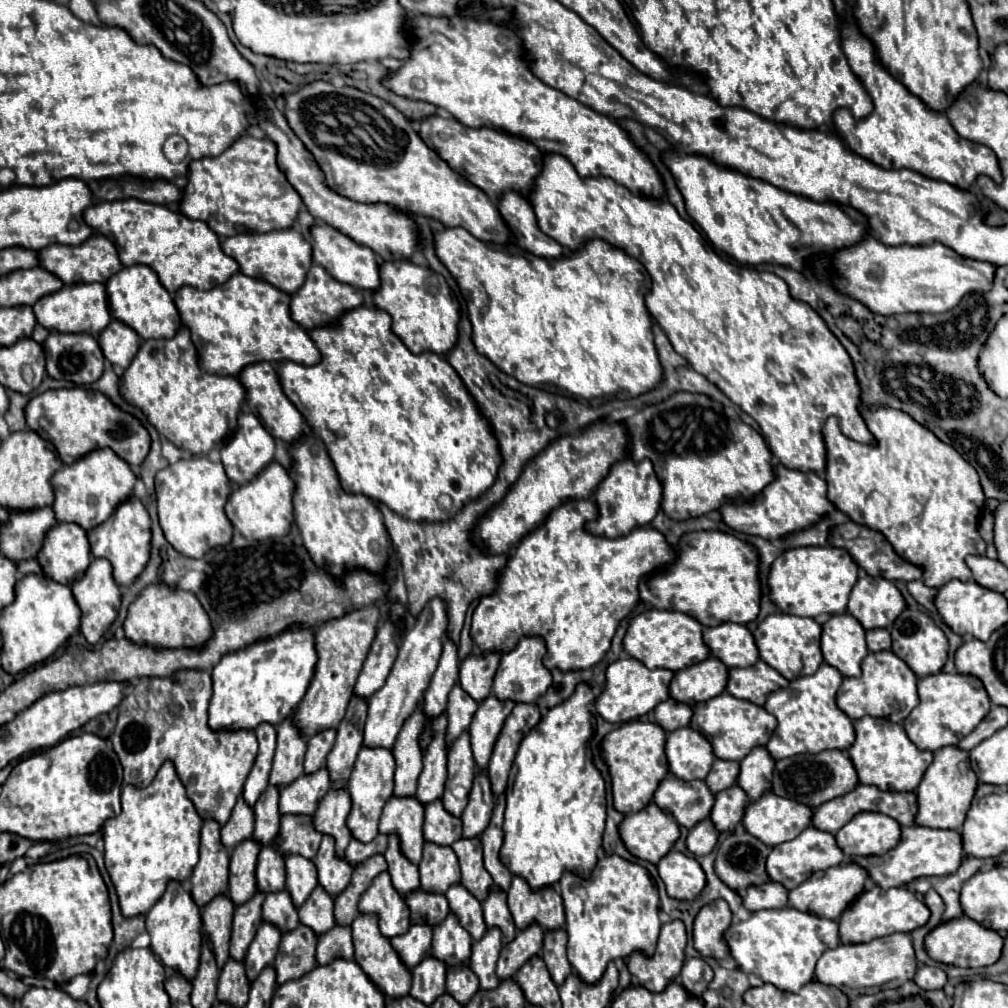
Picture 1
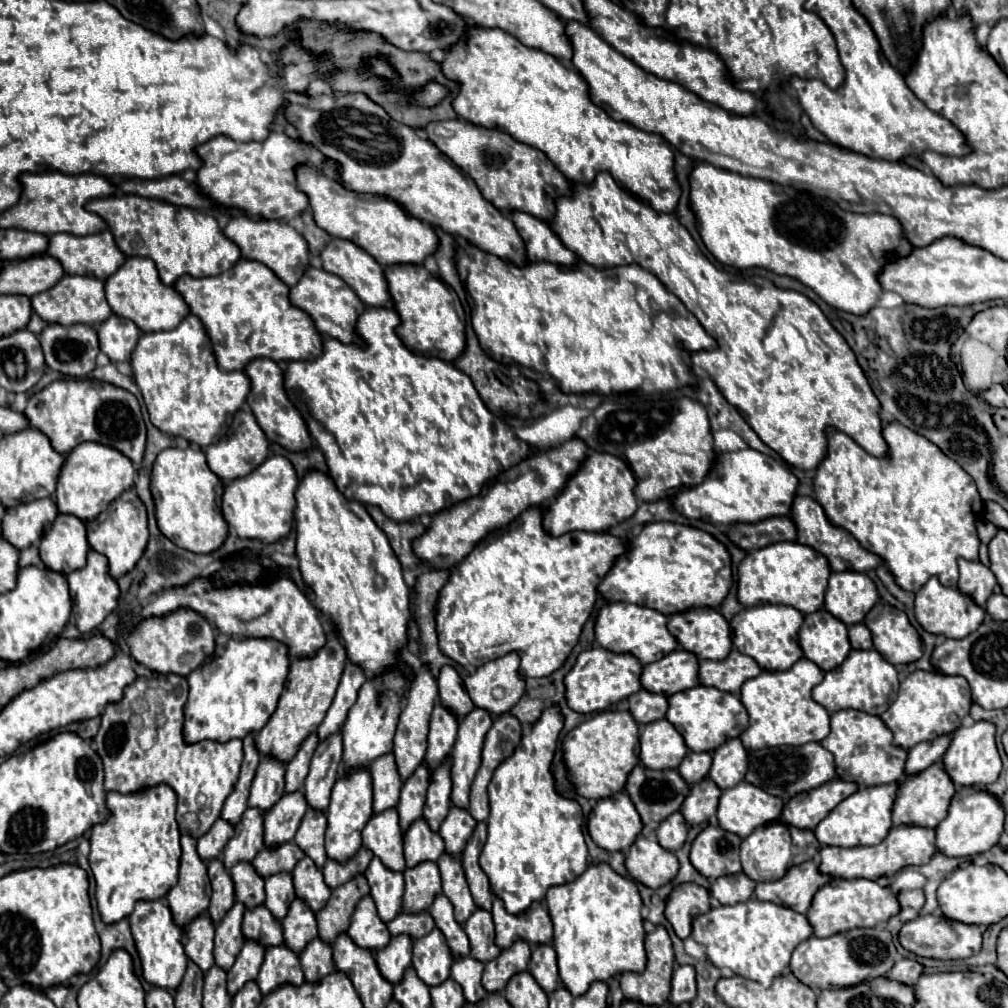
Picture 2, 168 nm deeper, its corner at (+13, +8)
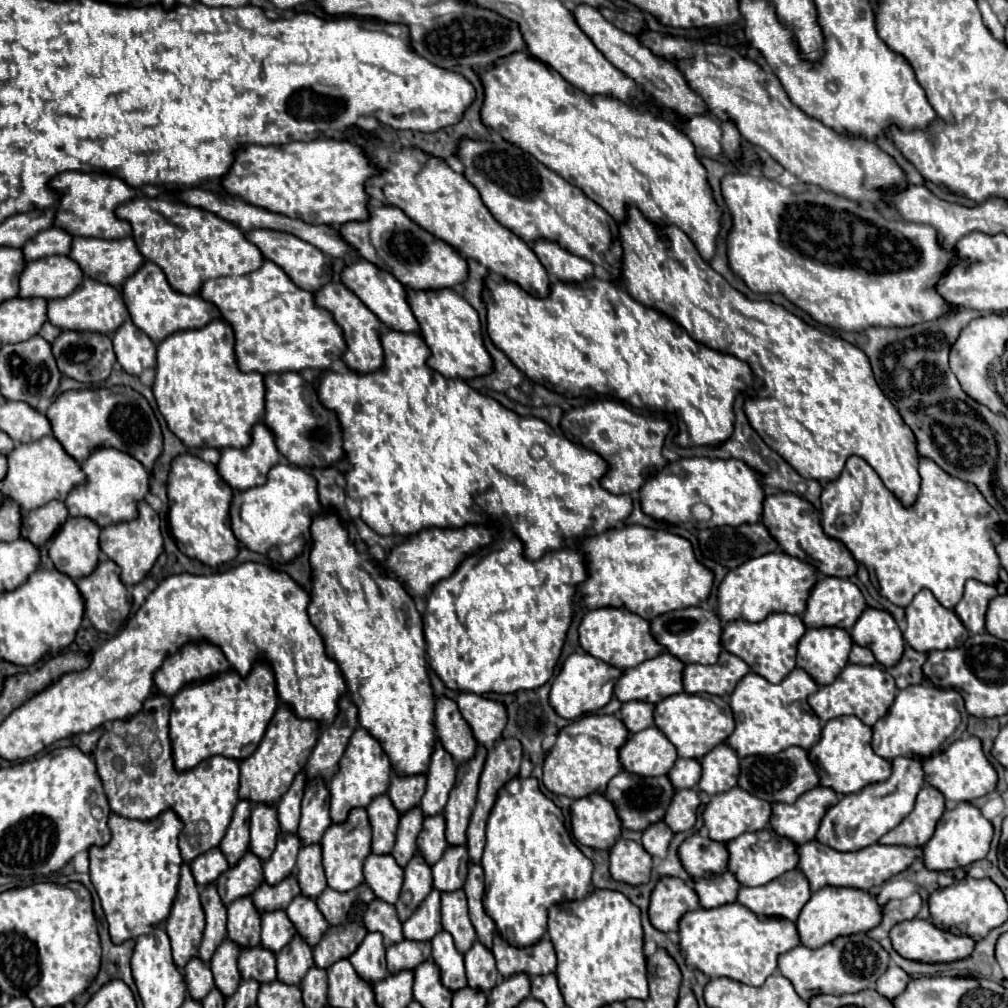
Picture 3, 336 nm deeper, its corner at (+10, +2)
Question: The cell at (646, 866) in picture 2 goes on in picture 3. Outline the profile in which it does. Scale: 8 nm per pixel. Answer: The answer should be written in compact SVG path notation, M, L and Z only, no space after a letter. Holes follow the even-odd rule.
M618 838L610 848L610 874L618 882L626 884L646 884L650 880L650 856L634 840Z

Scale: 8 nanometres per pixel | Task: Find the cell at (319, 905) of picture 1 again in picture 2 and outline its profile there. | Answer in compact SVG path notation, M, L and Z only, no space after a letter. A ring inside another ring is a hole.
M295 898L291 902L289 914L281 920L281 924L283 924L285 942L295 952L301 952L307 946L307 942L311 942L317 936L315 914L309 910L303 898Z

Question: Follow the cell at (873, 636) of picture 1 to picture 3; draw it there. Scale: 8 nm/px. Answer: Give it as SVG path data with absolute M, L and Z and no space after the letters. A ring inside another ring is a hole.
M852 646L852 652L850 652L850 662L852 664L862 664L862 666L874 666L876 660L874 660L874 654L868 650L868 648L862 648L862 646Z

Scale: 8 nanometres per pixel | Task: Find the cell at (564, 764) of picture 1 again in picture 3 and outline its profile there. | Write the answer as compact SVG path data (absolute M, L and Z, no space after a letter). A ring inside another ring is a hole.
M514 778L500 790L486 824L486 846L480 864L486 878L486 894L482 900L484 910L494 920L500 936L516 948L528 948L528 944L540 942L546 934L548 908L560 902L582 900L588 894L594 870L592 862L572 842L564 826L562 810L540 792L534 778Z

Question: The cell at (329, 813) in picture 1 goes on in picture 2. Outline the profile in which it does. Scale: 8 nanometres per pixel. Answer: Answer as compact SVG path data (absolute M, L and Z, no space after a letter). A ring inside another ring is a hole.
M307 808L301 826L295 834L295 844L309 856L315 860L315 864L319 868L323 868L327 854L325 854L325 828L327 828L327 818L321 810L313 810Z

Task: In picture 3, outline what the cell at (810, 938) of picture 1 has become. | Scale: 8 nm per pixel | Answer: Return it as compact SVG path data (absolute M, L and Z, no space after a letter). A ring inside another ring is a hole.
M730 902L712 910L698 908L686 912L678 922L678 936L678 946L688 966L698 968L710 978L726 976L748 986L762 986L764 980L776 972L778 956L800 944L794 922L758 916L738 902Z

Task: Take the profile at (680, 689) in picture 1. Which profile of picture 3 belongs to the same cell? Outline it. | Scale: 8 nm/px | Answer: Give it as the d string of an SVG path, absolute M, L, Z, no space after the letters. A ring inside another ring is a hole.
M664 652L656 658L644 660L636 668L624 670L620 680L616 682L614 696L620 702L642 700L642 702L656 704L664 696L684 692L682 670L684 664L672 654Z

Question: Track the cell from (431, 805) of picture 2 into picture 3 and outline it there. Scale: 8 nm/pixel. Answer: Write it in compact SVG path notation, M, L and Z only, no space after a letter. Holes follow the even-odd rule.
M432 816L424 820L422 832L418 836L418 852L420 856L424 856L424 860L428 860L428 866L436 864L436 860L440 860L440 856L444 854L444 848L448 848L444 828L444 816Z

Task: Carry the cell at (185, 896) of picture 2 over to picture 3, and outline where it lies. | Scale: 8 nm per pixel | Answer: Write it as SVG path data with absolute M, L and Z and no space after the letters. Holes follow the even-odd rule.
M182 864L178 896L164 924L164 930L172 944L174 964L178 968L184 968L188 960L198 956L202 930L204 930L204 910L200 906L198 888L188 864Z

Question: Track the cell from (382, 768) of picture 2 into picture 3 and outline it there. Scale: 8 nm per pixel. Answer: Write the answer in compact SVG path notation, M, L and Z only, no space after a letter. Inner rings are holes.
M382 794L376 800L372 800L366 812L372 828L372 854L392 854L396 828L400 820L398 810L392 806L390 798Z

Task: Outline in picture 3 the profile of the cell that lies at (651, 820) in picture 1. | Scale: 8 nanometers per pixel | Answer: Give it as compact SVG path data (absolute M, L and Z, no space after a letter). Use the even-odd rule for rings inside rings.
M592 794L578 798L570 804L572 816L572 834L574 838L590 848L608 850L620 836L620 818L612 802L602 794Z

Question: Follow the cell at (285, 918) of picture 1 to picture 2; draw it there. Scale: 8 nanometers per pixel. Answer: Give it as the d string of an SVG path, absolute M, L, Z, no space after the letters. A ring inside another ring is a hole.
M265 904L255 906L253 910L245 910L243 934L247 938L257 938L263 946L275 946L283 942L281 922L267 910Z

